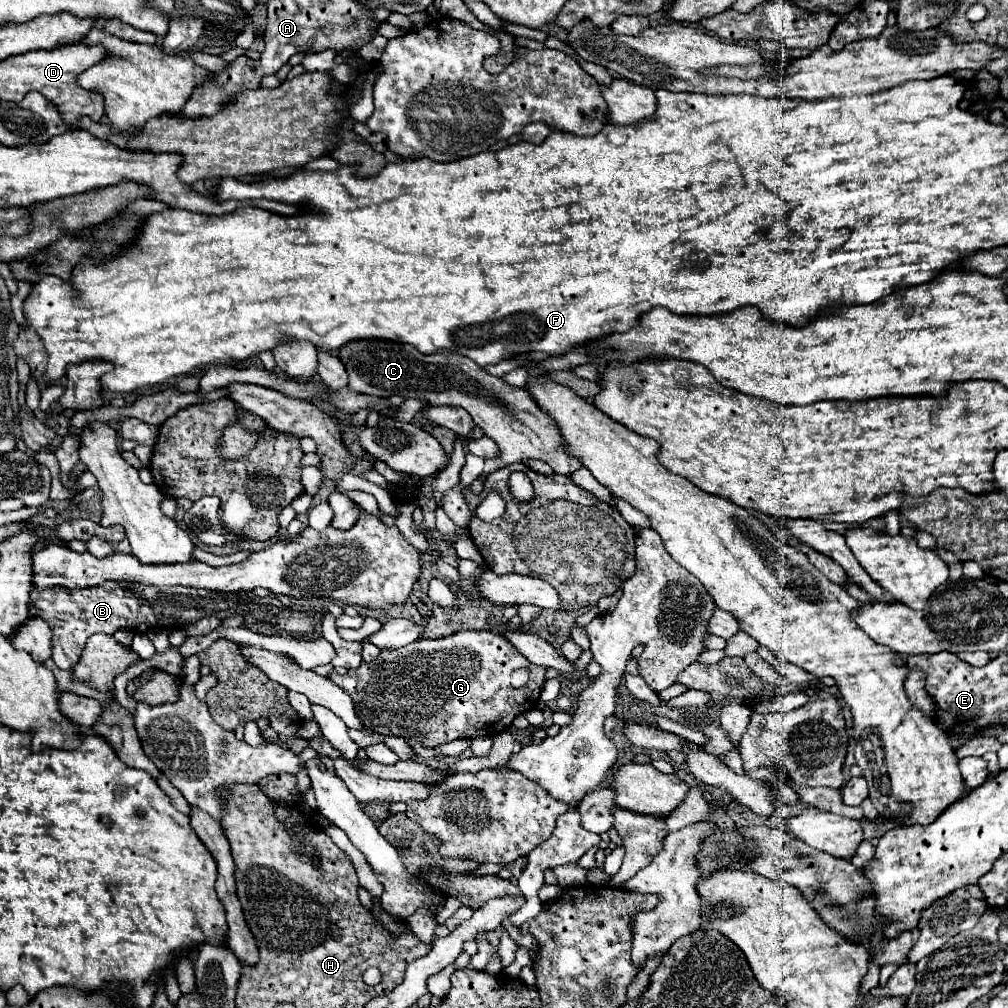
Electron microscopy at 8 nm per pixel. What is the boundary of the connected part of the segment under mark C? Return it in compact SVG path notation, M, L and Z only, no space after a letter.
M355 341L339 349L339 359L349 373L349 389L375 397L399 395L405 399L421 399L433 407L463 407L501 451L501 457L487 459L483 473L489 475L511 463L527 463L531 459L547 461L555 473L569 475L581 469L581 461L563 449L563 437L557 423L535 403L529 391L505 383L501 377L489 375L459 353L423 355L413 345L397 341Z

